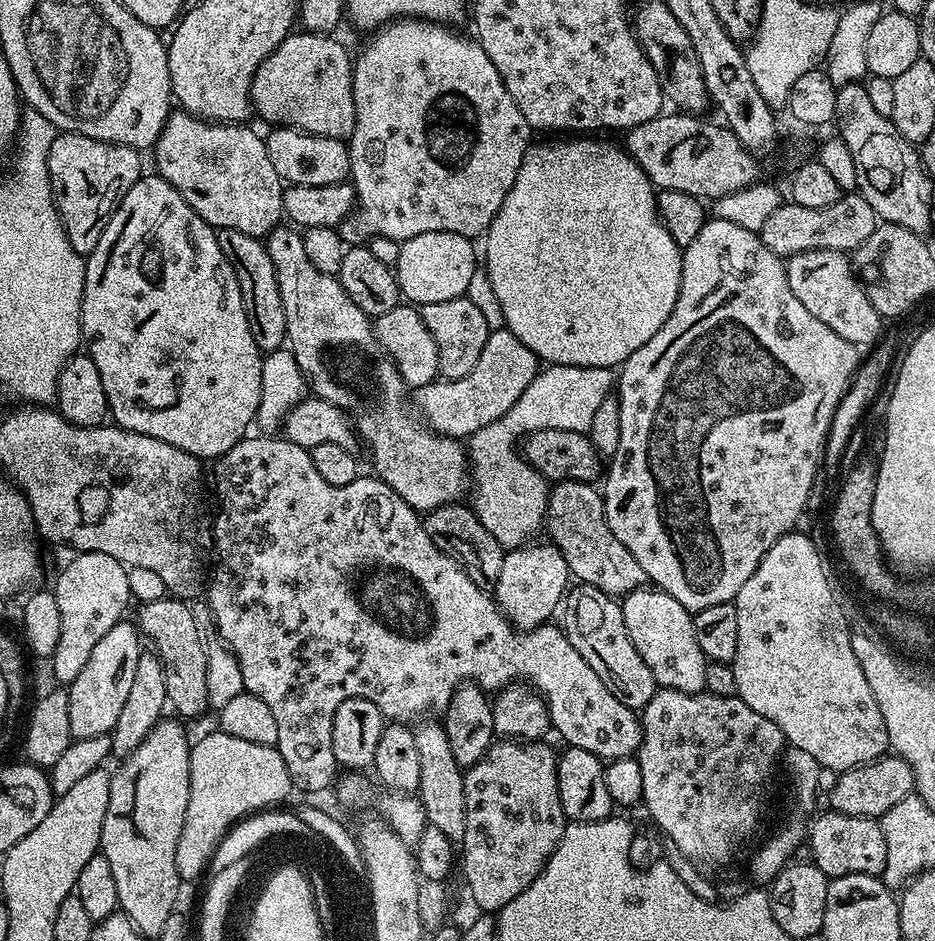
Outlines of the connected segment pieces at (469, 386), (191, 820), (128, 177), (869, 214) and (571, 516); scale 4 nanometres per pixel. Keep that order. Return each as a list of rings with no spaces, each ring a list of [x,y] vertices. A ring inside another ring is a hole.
[[[497,328],[497,332],[496,329],[489,331],[486,346],[482,346],[482,354],[470,374],[453,380],[437,378],[415,389],[414,404],[419,415],[439,436],[467,438],[482,430],[482,426],[498,422],[522,398],[522,390],[534,382],[538,361],[530,346],[522,346],[507,328]]]
[[[213,730],[208,732],[200,741],[191,745],[192,753],[190,754],[190,802],[186,806],[186,822],[182,822],[182,838],[178,838],[178,854],[176,855],[176,861],[178,866],[188,866],[188,850],[204,850],[204,846],[210,846],[210,838],[216,836],[216,830],[225,830],[224,824],[228,818],[238,818],[243,820],[245,817],[242,814],[242,810],[246,808],[252,811],[252,806],[259,806],[261,810],[271,809],[279,800],[284,800],[288,796],[288,791],[293,791],[294,785],[290,774],[286,770],[286,762],[282,762],[282,754],[278,754],[278,750],[275,746],[258,746],[258,742],[245,742],[243,738],[230,738],[230,734],[219,730]]]
[[[60,132],[54,138],[48,159],[52,197],[70,238],[70,246],[74,246],[76,252],[87,254],[98,246],[98,238],[102,238],[102,230],[126,190],[140,180],[140,156],[137,149],[124,144],[108,144],[77,132]]]
[[[842,194],[838,198],[838,202],[834,202],[834,206],[822,206],[822,210],[810,210],[810,206],[781,202],[778,210],[774,210],[774,214],[770,214],[770,218],[766,218],[766,223],[762,225],[758,233],[758,240],[767,252],[773,252],[775,256],[781,258],[797,256],[812,250],[834,250],[852,254],[855,253],[858,246],[862,246],[862,242],[866,242],[866,238],[870,238],[870,234],[874,234],[877,223],[878,217],[874,206],[870,206],[870,202],[866,202],[866,198],[862,198],[858,194]]]
[[[573,480],[553,483],[546,501],[546,532],[547,528],[547,539],[560,549],[569,573],[579,583],[594,586],[613,598],[628,596],[649,583],[646,570],[642,570],[634,554],[614,538],[614,530],[610,530],[606,518],[604,497],[596,484]]]

